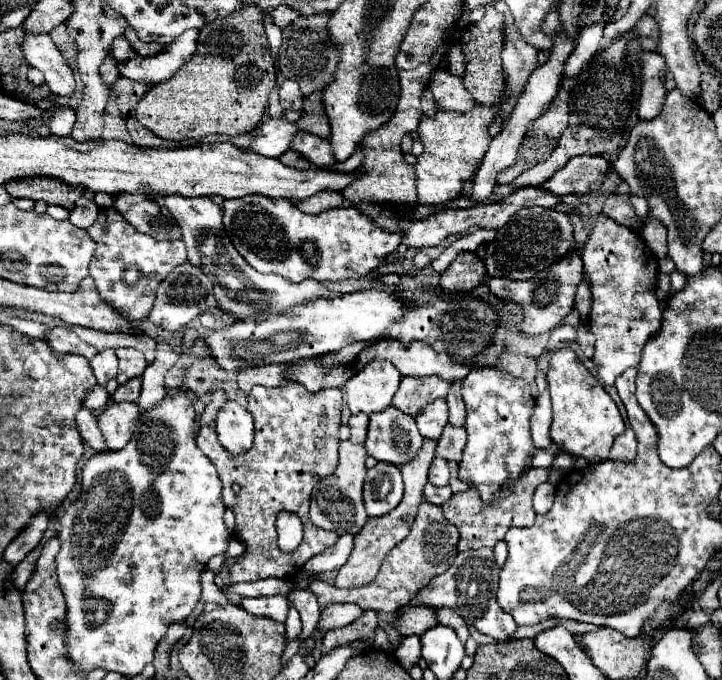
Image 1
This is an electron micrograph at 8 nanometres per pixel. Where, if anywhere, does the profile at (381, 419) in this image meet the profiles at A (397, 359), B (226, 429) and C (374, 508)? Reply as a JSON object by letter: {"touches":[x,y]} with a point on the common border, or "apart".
{"A":"apart","B":"apart","C":{"touches":[390,463]}}

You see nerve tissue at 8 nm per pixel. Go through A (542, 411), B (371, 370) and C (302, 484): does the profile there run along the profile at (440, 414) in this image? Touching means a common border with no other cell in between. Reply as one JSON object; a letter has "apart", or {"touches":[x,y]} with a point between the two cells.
{"A":"apart","B":"apart","C":"apart"}

